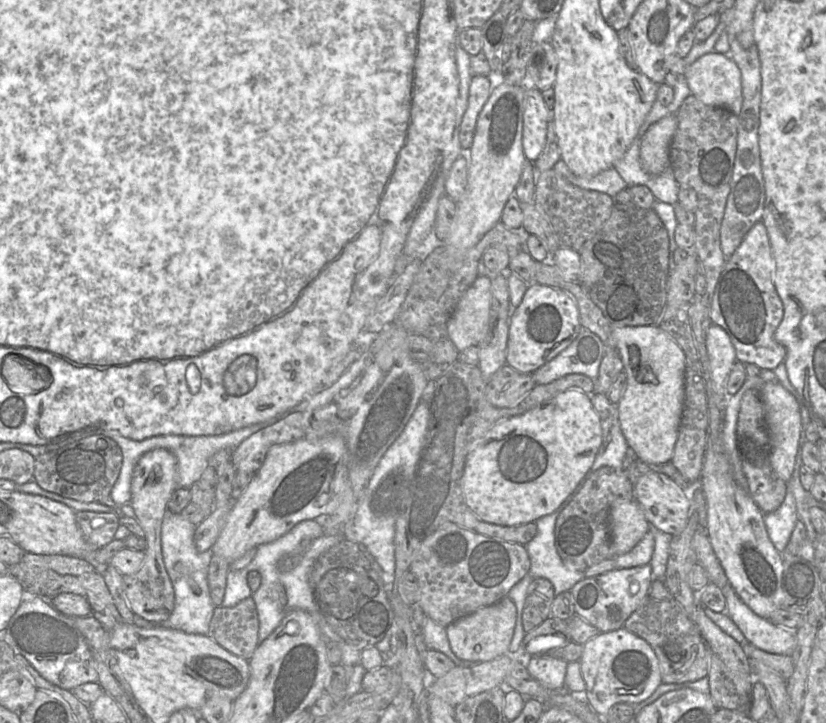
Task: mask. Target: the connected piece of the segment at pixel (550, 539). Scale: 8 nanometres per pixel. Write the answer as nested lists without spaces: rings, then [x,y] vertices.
[[[580,490],[575,495],[571,493],[553,513],[538,519],[535,522],[537,534],[525,545],[530,558],[528,574],[533,578],[548,579],[556,596],[570,591],[576,583],[585,579],[583,572],[565,566],[555,545],[556,520]]]

